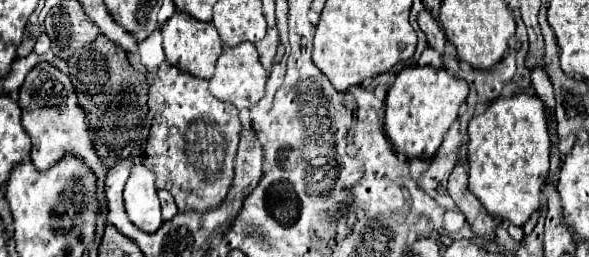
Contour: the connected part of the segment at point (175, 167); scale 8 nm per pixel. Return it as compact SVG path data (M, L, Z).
M163 62L159 66L159 72L155 74L153 84L149 86L149 114L145 120L147 138L143 140L143 164L151 168L157 176L155 186L161 190L169 190L177 208L181 212L185 210L207 210L215 208L227 194L231 186L233 176L233 160L239 144L239 132L241 122L237 116L237 108L233 104L217 100L209 92L209 82L203 78L197 78L189 72L183 72L181 68Z

